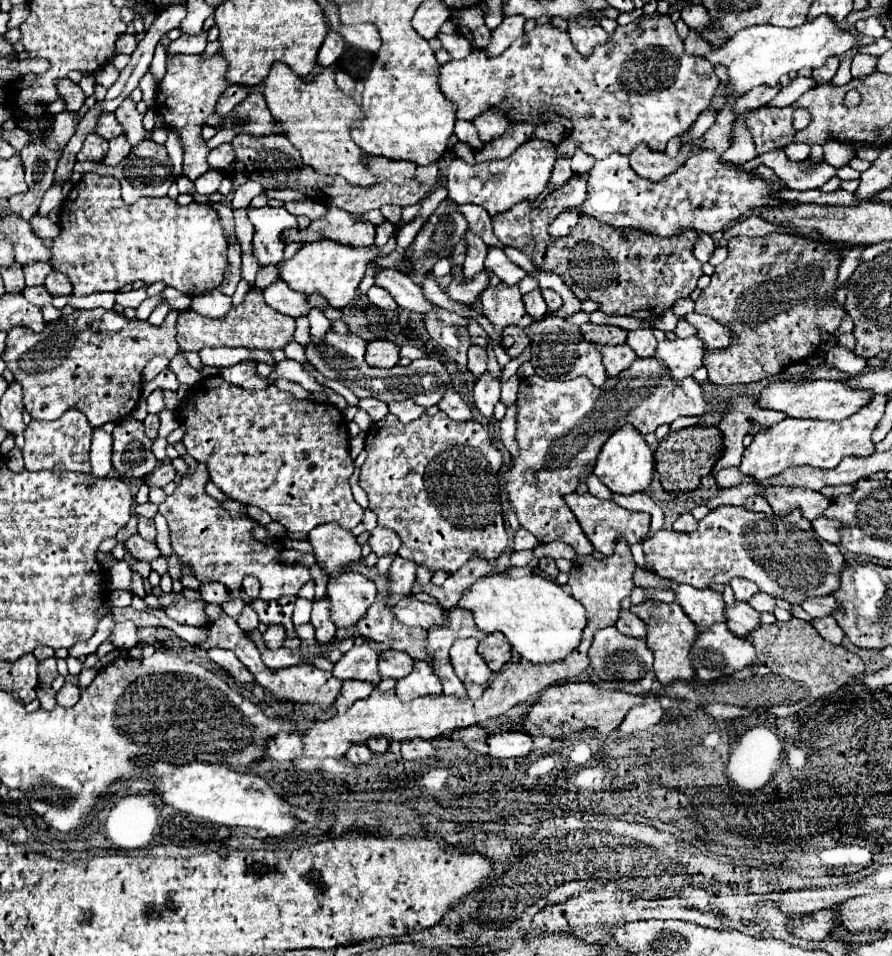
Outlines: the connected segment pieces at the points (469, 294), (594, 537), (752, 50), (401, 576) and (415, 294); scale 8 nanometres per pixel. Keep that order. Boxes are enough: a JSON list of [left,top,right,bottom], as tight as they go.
[[447,271,489,305],[565,493,651,555],[705,15,857,95],[387,555,417,605],[375,267,433,313]]

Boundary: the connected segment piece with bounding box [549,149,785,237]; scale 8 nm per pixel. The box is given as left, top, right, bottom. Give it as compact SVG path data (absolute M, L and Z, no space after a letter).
M701 149L691 153L679 171L667 175L667 179L659 183L651 183L651 179L639 177L623 153L613 153L607 159L601 159L589 171L587 181L587 199L575 211L561 213L551 225L549 233L553 237L569 235L577 225L581 213L595 217L613 227L631 227L647 233L671 237L681 229L695 229L715 233L725 229L727 223L739 219L751 207L779 207L785 205L783 199L775 197L773 185L757 175L755 171L743 171L739 165L723 163L721 153L715 149Z

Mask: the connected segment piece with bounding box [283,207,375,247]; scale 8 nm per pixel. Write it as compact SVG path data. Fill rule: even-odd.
M329 207L323 219L311 221L307 229L299 231L283 231L283 241L317 241L317 239L333 239L339 243L351 243L357 247L367 247L375 239L375 225L353 221L349 213L337 207Z

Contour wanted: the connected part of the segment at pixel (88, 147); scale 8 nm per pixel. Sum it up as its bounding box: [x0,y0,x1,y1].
[77,133,107,163]

